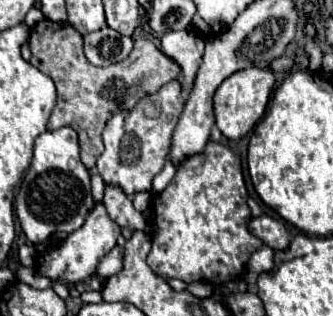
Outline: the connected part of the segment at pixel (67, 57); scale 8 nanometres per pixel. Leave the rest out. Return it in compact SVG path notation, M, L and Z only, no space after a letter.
M41 20L31 28L29 46L31 46L31 64L43 74L51 76L57 86L57 106L49 118L47 130L57 130L61 126L71 126L79 134L81 144L81 162L87 168L95 166L95 160L103 150L103 128L107 120L121 110L133 110L133 106L145 96L155 94L161 86L177 80L181 76L181 66L163 54L151 40L139 38L131 54L107 68L93 66L83 52L83 36L69 26L69 22L51 22Z

